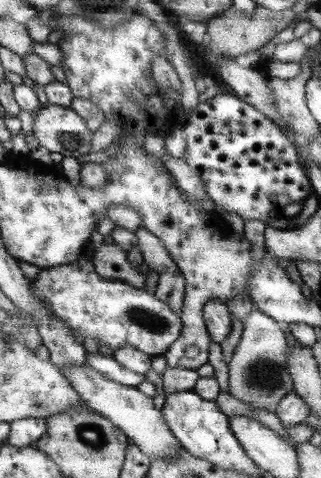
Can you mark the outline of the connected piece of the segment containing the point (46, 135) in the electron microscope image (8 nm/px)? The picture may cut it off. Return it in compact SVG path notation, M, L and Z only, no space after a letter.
M40 103L33 120L33 135L39 145L50 153L76 159L79 155L90 153L92 132L88 132L84 119L71 107Z

